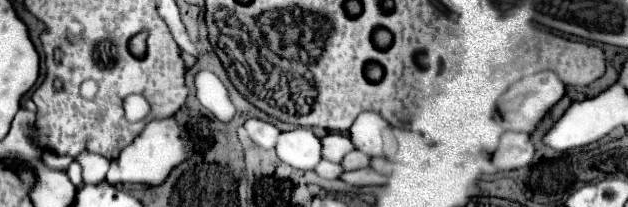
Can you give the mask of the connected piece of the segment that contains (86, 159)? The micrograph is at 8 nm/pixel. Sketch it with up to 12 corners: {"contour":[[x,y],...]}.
{"contour":[[81,153],[74,158],[83,165],[83,181],[103,181],[109,161],[101,155]]}

